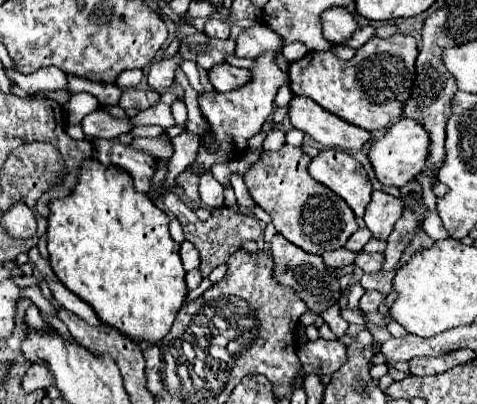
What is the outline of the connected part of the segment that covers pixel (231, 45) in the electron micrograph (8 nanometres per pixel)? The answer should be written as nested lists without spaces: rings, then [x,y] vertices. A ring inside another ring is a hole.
[[[199,32],[193,36],[185,36],[179,50],[185,60],[195,60],[201,68],[209,72],[209,68],[225,64],[227,56],[235,56],[235,40],[217,40]]]

